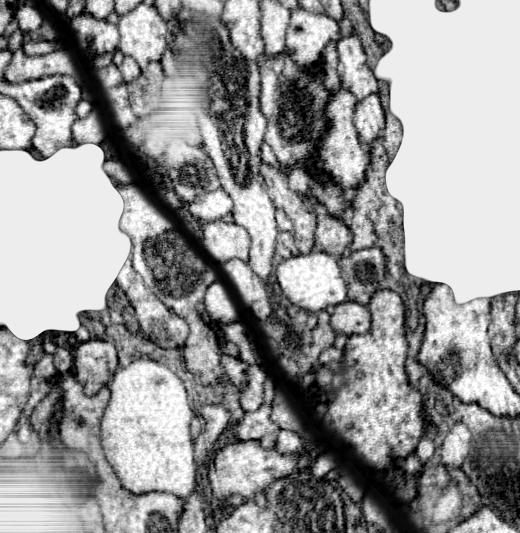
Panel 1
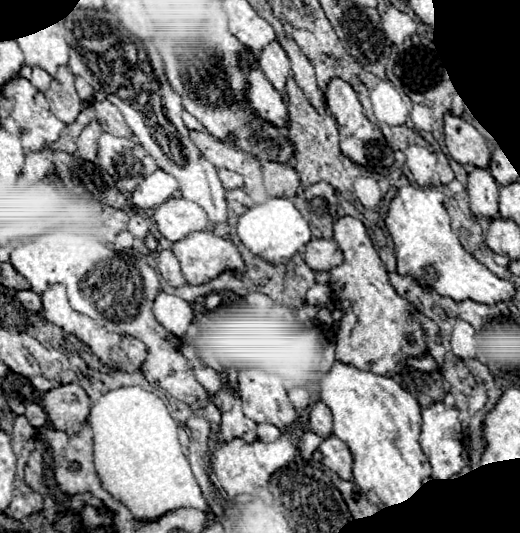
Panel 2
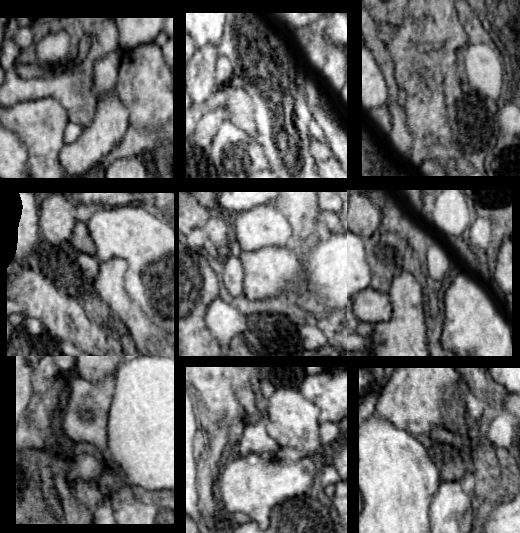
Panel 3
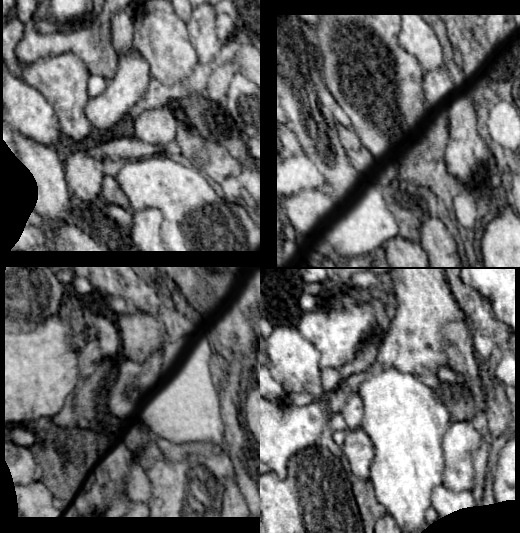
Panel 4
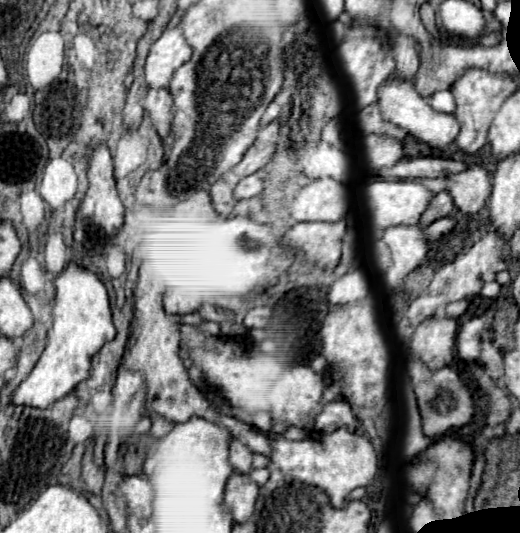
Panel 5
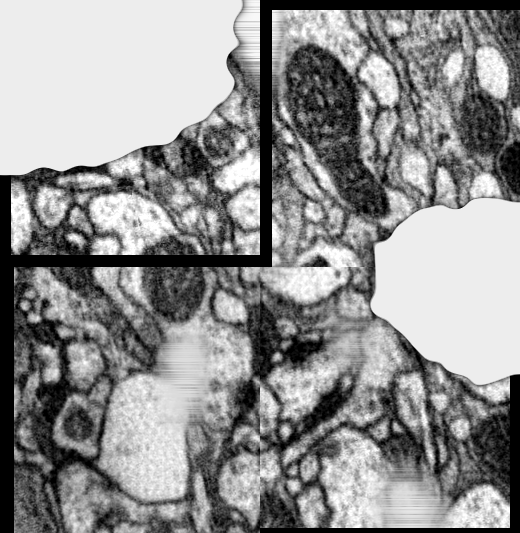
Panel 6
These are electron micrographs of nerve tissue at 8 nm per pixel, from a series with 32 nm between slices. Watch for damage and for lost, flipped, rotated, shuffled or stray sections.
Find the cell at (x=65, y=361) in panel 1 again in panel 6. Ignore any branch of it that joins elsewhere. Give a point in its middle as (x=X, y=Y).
(x=52, y=363)

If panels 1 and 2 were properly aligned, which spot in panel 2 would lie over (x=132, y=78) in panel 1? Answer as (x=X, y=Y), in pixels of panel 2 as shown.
(x=46, y=86)

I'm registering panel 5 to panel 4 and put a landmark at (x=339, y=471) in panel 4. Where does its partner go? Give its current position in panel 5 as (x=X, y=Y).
(x=267, y=509)

